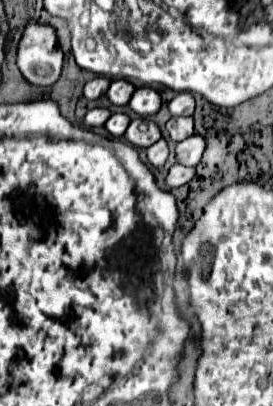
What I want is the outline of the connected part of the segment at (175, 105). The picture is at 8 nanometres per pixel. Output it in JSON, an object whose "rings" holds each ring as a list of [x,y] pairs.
{"rings":[[[188,92],[176,94],[176,96],[170,100],[168,108],[170,108],[170,114],[172,114],[172,116],[192,116],[192,112],[194,112],[194,98],[192,98],[192,94],[188,94]]]}

